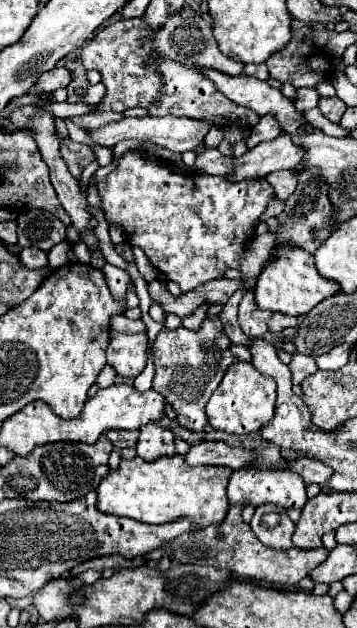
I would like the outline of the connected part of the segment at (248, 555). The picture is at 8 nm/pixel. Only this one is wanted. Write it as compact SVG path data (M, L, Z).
M235 505L229 509L227 517L219 525L209 525L199 531L187 531L173 541L165 543L163 547L147 553L149 561L159 561L161 557L169 555L173 565L183 565L183 563L193 563L193 565L211 565L217 569L229 569L235 573L237 579L243 581L267 581L279 587L295 587L303 577L309 575L311 569L315 569L329 551L325 547L321 549L297 549L291 547L289 551L275 551L265 547L249 529L247 523L241 521L241 505Z

